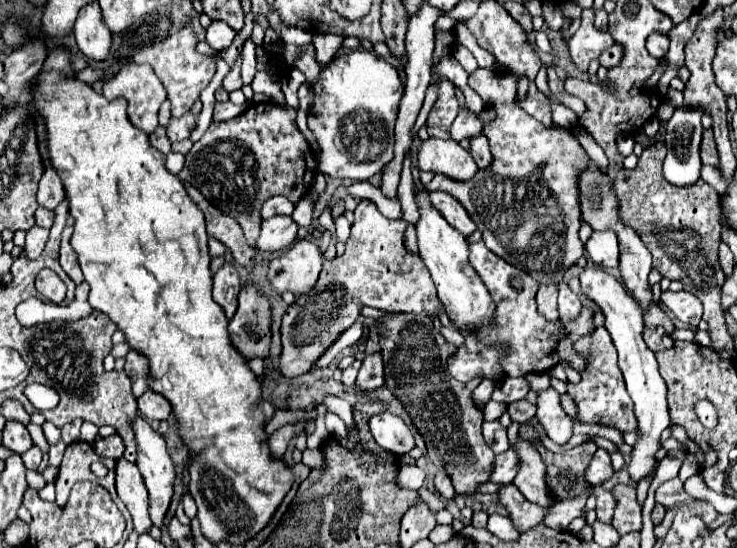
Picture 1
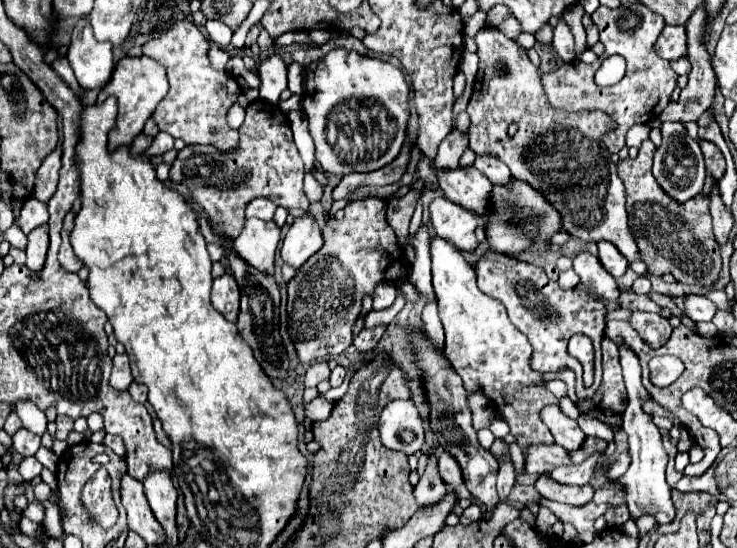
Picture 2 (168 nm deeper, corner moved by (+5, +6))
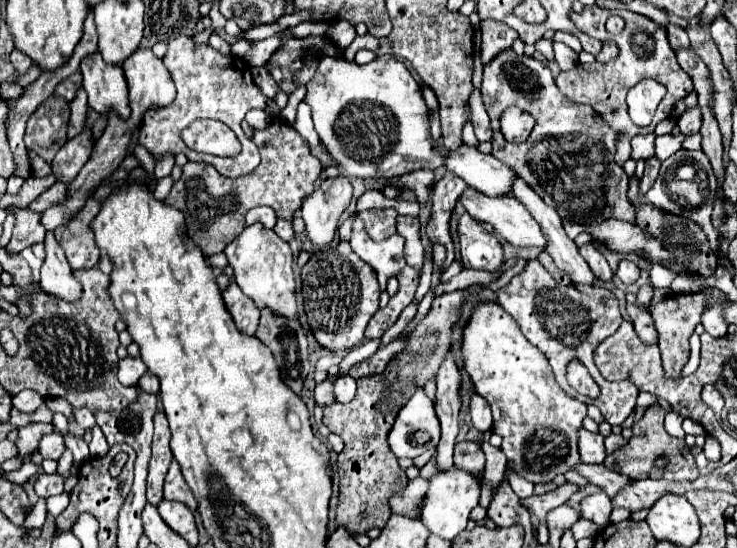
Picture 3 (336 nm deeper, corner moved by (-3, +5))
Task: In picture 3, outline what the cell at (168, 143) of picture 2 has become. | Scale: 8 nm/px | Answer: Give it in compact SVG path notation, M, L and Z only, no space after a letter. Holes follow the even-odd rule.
M170 153L162 155L162 157L156 161L156 169L154 169L154 177L156 177L156 181L162 179L162 177L166 177L166 175L170 175L172 167L174 167L174 157L170 157Z

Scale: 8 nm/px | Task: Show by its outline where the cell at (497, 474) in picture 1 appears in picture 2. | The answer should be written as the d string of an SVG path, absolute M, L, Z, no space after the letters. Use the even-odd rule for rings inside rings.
M538 446L530 448L526 456L528 474L550 474L556 466L570 466L570 456L562 446Z

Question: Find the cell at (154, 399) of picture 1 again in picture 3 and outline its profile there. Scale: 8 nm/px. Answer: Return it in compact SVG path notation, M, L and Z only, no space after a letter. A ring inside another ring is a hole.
M148 371L140 377L138 385L140 385L142 391L146 391L146 393L154 393L154 395L156 395L158 389L160 389L160 385L158 385L158 377L152 375L152 373L148 373Z

